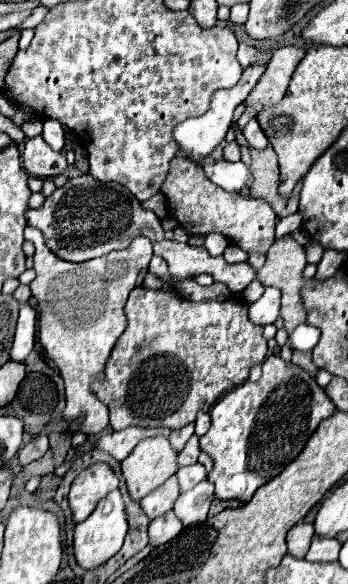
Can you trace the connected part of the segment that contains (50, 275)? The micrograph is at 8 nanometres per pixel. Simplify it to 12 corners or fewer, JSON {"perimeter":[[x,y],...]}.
{"perimeter":[[152,242],[74,264],[36,246],[38,342],[64,380],[64,420],[98,434],[94,396]]}

